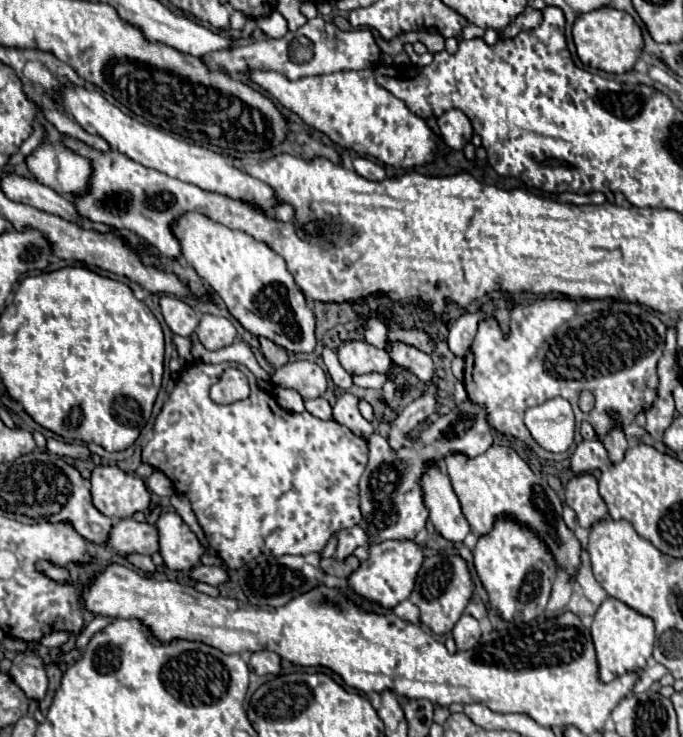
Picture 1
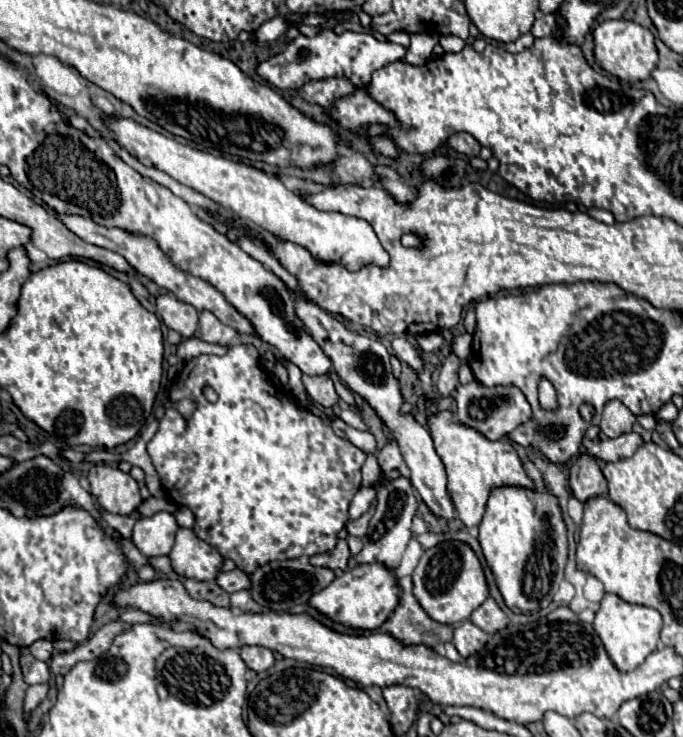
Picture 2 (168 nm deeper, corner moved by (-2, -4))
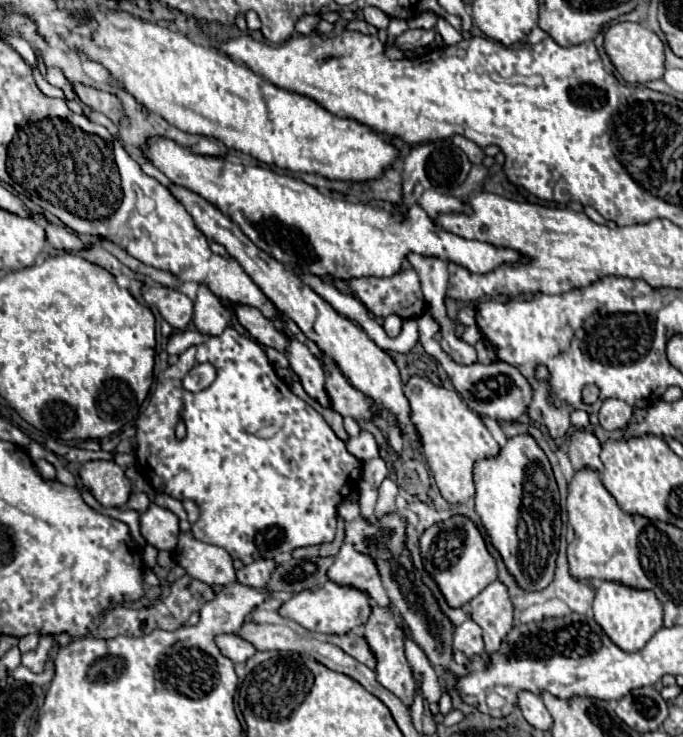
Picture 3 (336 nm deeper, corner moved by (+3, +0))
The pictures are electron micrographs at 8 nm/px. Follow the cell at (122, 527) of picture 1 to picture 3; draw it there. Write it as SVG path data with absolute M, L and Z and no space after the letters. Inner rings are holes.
M150 503L149 509L141 513L141 535L159 551L173 551L179 533L179 517L173 511Z

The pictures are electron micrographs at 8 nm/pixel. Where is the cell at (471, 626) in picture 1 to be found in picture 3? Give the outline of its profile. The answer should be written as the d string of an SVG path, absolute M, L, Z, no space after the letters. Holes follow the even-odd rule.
M467 619L455 629L455 649L463 651L467 657L471 655L481 655L483 653L483 637L481 637L481 627Z

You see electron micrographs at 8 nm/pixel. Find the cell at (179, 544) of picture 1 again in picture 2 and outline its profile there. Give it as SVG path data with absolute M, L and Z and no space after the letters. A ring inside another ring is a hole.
M186 527L176 531L176 543L168 557L172 561L172 569L180 577L198 581L212 581L222 565L220 553L206 541L198 539L194 531Z

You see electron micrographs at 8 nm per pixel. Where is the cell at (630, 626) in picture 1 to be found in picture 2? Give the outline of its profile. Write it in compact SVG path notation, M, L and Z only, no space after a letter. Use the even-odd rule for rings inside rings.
M606 593L600 603L600 609L596 611L594 629L596 629L598 637L602 639L604 649L608 653L608 657L612 659L614 667L622 673L628 673L628 671L634 671L652 651L658 649L662 617L652 607L632 605L632 603L622 601L618 595Z

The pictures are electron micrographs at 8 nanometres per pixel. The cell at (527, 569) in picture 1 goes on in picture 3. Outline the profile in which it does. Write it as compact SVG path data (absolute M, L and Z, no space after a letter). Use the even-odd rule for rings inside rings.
M515 435L507 439L499 455L475 461L473 479L475 479L475 511L481 515L481 521L487 533L491 535L493 545L501 553L507 569L523 589L527 591L545 589L553 581L559 535L561 535L559 491L557 491L557 483L555 483L547 455L531 435Z

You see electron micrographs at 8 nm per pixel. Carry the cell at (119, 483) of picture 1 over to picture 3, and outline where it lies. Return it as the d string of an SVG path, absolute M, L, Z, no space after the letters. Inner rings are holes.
M87 461L81 465L79 477L103 507L121 507L131 495L131 481L115 461Z

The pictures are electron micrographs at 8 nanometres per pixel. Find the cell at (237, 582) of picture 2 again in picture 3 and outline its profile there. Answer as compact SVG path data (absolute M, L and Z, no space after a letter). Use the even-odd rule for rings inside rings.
M273 559L271 561L255 561L251 565L245 565L243 569L237 569L237 581L243 585L263 589L269 583L275 567L277 567L277 563Z

